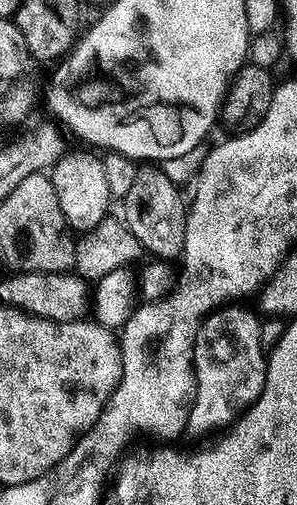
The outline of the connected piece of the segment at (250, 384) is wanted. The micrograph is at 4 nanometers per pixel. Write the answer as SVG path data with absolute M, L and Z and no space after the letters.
M225 305L219 311L212 312L198 329L192 358L192 367L196 370L196 393L192 400L186 428L189 436L191 434L208 435L211 431L219 432L227 428L235 423L237 418L243 415L249 405L262 393L268 364L266 349L260 343L261 320L256 319L257 312L253 311L247 311L244 305Z

